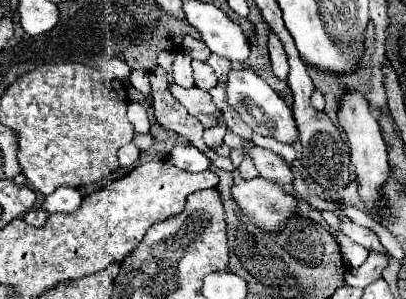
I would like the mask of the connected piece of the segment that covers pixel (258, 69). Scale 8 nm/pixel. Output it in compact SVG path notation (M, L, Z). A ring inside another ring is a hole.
M259 17L259 21L253 21L253 25L257 27L257 35L255 39L251 39L251 55L245 61L245 67L253 69L255 73L259 73L289 105L293 103L291 91L287 87L285 81L277 79L273 69L271 69L271 61L269 61L269 51L267 51L267 35L269 35L269 25L263 21L263 17Z

